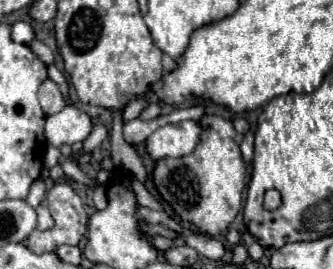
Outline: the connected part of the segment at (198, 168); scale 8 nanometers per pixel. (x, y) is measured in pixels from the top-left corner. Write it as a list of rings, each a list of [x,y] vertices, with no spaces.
[[[206,117],[202,141],[196,149],[180,159],[160,159],[154,169],[154,183],[160,195],[188,223],[206,235],[224,235],[242,207],[242,191],[246,185],[246,165],[240,147],[234,141],[232,121]]]

